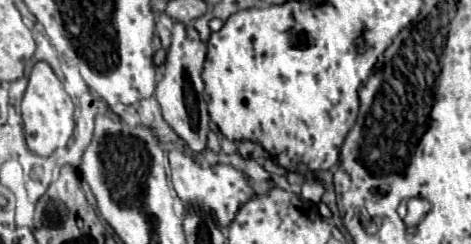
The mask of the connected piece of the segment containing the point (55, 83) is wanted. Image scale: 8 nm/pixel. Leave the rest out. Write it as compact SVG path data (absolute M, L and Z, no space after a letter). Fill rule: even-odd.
M40 61L34 65L32 75L28 79L28 89L22 97L20 107L22 107L26 143L32 153L48 157L56 149L66 147L66 143L74 131L74 103L72 103L70 95L64 91L62 81L54 75L54 71L48 63Z

